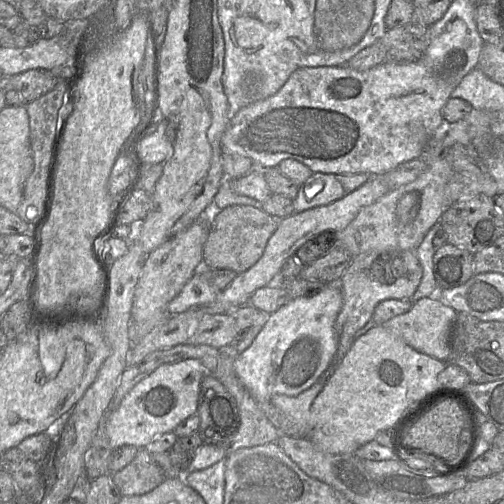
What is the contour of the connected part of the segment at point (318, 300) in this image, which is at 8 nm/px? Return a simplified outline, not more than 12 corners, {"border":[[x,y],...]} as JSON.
{"border":[[338,284],[292,298],[235,359],[258,402],[310,388],[336,356]]}

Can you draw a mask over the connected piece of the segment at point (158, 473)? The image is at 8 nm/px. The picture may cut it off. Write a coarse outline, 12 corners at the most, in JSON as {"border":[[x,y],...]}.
{"border":[[146,448],[112,475],[122,496],[152,491],[165,474]]}

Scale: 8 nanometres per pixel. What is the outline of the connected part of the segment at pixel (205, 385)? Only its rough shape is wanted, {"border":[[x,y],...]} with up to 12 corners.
{"border":[[213,374],[201,380],[196,415],[207,445],[240,426],[235,398]]}

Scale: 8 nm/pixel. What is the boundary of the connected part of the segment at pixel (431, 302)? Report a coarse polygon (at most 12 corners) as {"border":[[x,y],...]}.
{"border":[[422,298],[381,326],[448,362],[457,312]]}

